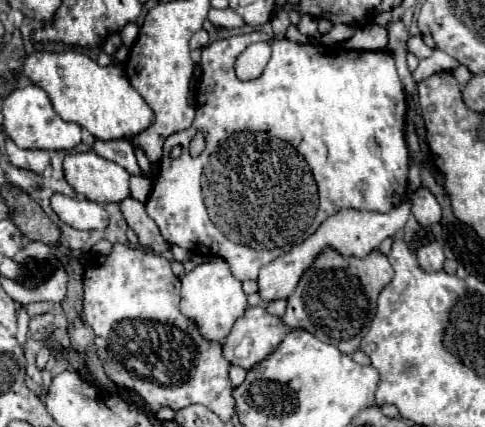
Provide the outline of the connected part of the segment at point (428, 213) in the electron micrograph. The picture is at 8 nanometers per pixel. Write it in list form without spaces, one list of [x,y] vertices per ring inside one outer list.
[[[419,188],[413,194],[413,208],[411,208],[415,220],[423,228],[431,228],[441,220],[441,206],[435,200],[435,196],[427,188]]]

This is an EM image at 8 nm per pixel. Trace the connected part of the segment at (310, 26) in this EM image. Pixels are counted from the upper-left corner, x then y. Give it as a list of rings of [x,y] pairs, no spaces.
[[[301,16],[299,24],[297,24],[299,32],[305,34],[305,36],[311,36],[311,38],[319,38],[319,30],[317,30],[317,20],[313,16]]]

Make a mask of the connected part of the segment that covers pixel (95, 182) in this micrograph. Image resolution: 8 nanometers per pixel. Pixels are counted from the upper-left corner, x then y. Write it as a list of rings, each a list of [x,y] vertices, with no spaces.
[[[95,152],[67,154],[63,162],[65,180],[73,186],[73,190],[87,200],[109,204],[123,202],[129,190],[131,174],[119,164],[97,156]]]

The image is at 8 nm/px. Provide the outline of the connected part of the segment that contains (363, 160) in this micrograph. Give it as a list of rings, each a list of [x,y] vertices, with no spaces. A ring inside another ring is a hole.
[[[251,32],[217,40],[203,48],[201,70],[197,116],[189,130],[167,138],[155,186],[145,202],[147,214],[155,220],[169,244],[189,248],[193,254],[223,256],[237,280],[257,280],[259,268],[309,238],[335,210],[357,208],[389,212],[401,202],[407,192],[411,162],[405,140],[407,104],[395,60],[389,52],[359,52],[327,44],[293,44],[287,38],[271,40],[265,32]],[[253,42],[269,42],[273,50],[271,60],[259,78],[239,82],[233,70],[235,58]],[[197,130],[205,132],[207,144],[201,156],[191,158],[187,148]],[[173,146],[183,148],[177,160],[169,160],[167,156]]]

